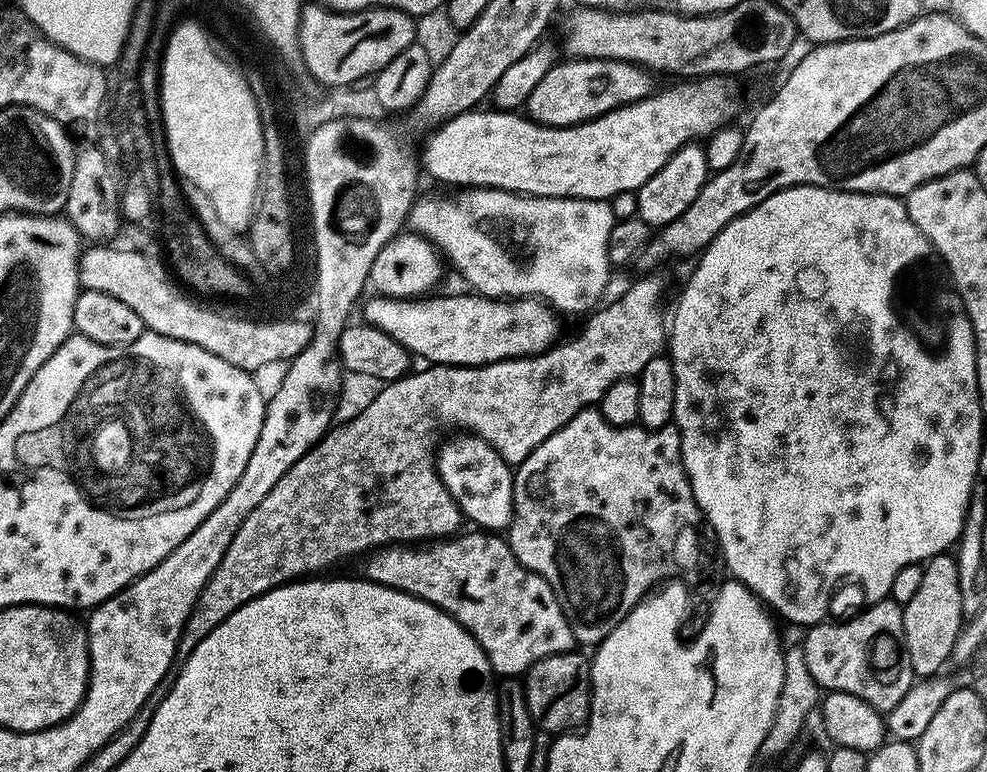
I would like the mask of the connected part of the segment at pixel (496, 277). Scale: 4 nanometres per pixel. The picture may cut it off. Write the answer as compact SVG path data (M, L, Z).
M464 188L456 190L453 196L428 196L417 199L412 206L410 217L411 231L417 236L423 236L429 240L454 267L460 271L460 276L469 284L473 293L482 296L494 296L497 298L539 298L552 305L557 313L593 311L605 299L604 291L608 288L608 243L610 242L610 230L616 225L616 215L612 213L611 203L607 200L579 200L578 198L566 198L565 196L526 196L518 192L504 192L500 188Z

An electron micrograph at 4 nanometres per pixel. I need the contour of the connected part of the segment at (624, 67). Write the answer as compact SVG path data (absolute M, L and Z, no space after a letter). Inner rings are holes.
M564 58L549 70L538 86L534 86L526 112L538 124L547 124L550 128L571 128L652 95L652 80L653 73L647 68L639 68L630 62Z

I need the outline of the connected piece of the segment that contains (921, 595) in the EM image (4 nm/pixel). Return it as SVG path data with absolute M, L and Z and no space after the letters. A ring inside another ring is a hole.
M941 554L927 561L919 590L902 607L902 630L906 638L906 654L910 654L913 677L937 675L941 671L940 666L951 661L954 642L966 623L955 555Z

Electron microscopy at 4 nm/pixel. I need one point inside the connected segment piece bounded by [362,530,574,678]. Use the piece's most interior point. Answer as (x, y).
(512, 612)

